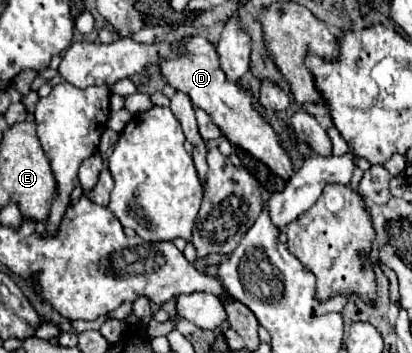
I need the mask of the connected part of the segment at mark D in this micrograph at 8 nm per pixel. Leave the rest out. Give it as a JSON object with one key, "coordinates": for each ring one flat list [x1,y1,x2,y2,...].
{"coordinates":[[198,35,186,39,186,55,180,55,176,59,160,59,160,71,166,83,170,83,178,91,184,91,192,99,194,107,200,107,210,115,210,119,220,127,222,135,232,145,238,145,258,161,266,163,284,181,292,177,296,167,288,151,282,147,278,133,262,117,262,113,256,111,252,103,252,93,244,89,240,83,228,81,226,73,220,67,220,57,208,39]]}

